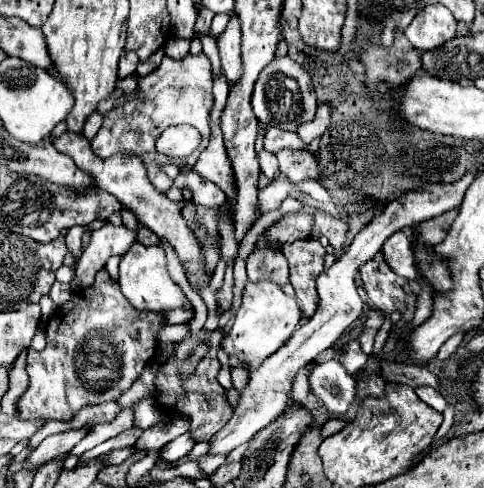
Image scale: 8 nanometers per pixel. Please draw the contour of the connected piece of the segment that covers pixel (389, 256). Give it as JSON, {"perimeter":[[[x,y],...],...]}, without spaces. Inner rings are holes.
{"perimeter":[[[396,232],[386,240],[382,254],[388,262],[388,266],[402,278],[406,280],[416,280],[418,278],[418,268],[414,262],[414,252],[412,252],[412,240],[408,238],[406,232]]]}

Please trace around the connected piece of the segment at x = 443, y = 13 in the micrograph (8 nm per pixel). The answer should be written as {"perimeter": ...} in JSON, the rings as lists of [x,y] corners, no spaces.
{"perimeter":[[[434,4],[418,12],[410,26],[404,30],[404,34],[418,50],[426,52],[452,40],[456,36],[456,28],[458,22],[450,14],[450,10],[446,6]]]}

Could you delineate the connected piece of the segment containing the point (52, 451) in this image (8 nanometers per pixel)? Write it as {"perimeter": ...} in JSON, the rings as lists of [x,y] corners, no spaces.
{"perimeter":[[[82,426],[82,428],[72,428],[54,436],[48,436],[26,460],[26,468],[36,468],[38,464],[42,464],[44,460],[56,458],[60,454],[66,454],[72,450],[74,444],[78,444],[82,438],[86,438],[90,434],[90,426]]]}

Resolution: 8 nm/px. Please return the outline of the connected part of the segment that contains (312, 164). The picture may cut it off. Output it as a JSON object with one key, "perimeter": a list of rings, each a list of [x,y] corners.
{"perimeter":[[[280,150],[276,158],[280,162],[280,172],[292,182],[312,180],[318,176],[316,160],[306,150]]]}

